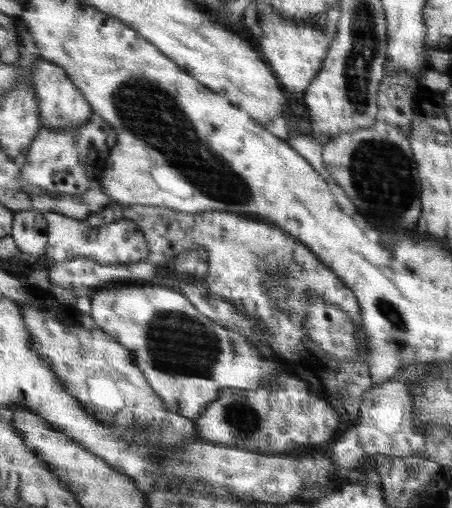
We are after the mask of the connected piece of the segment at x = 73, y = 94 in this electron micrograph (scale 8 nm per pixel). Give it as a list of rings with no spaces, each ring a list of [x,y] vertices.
[[[42,60],[38,62],[38,66],[34,66],[32,81],[36,83],[34,87],[36,87],[36,93],[38,93],[44,127],[66,129],[70,125],[78,127],[78,125],[84,125],[88,121],[92,121],[92,117],[94,117],[92,104],[64,67],[48,60]]]

